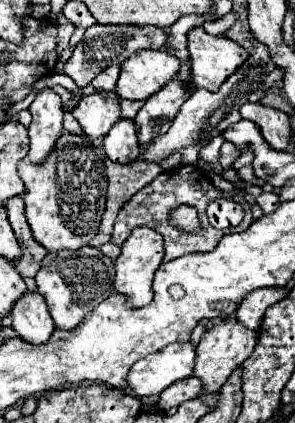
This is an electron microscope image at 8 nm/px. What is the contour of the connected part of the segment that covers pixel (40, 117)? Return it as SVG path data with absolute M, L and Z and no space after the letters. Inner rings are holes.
M46 88L36 96L36 100L30 106L30 112L32 112L32 124L28 128L30 132L28 160L32 164L40 164L52 152L52 146L62 136L62 118L64 118L62 100L56 92Z

